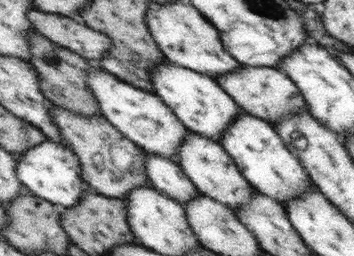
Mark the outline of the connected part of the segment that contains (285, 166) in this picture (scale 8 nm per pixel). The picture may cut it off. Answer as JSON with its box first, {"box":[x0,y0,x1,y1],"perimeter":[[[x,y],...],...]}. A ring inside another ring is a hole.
{"box":[220,111,315,203],"perimeter":[[[242,111],[233,125],[225,131],[220,145],[231,156],[241,176],[271,199],[285,203],[315,187],[297,156],[285,147],[274,127],[263,119],[257,119]]]}

